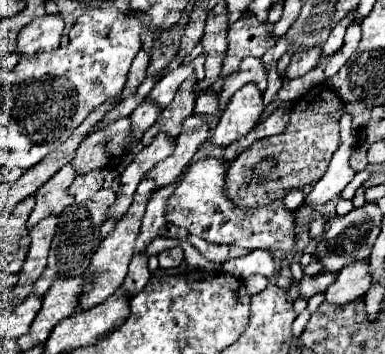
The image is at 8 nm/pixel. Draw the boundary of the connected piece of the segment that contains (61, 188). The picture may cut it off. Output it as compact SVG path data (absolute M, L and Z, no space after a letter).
M68 164L58 174L54 174L54 178L50 178L50 182L46 182L46 186L38 188L36 206L28 218L28 228L36 226L46 216L60 214L66 206L70 206L74 202L74 196L68 192L74 174L76 174L74 166Z

